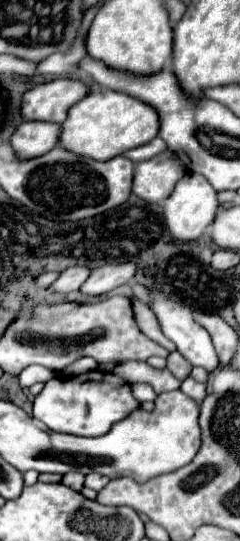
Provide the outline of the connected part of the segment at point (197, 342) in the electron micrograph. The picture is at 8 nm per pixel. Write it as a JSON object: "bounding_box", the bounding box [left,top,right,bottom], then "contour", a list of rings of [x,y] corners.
{"bounding_box":[152,293,218,373],"contour":[[[152,293],[152,311],[156,313],[160,327],[168,339],[172,339],[178,351],[194,367],[204,367],[212,373],[218,367],[218,355],[210,341],[210,335],[192,319],[192,309],[168,299],[164,293]]]}

